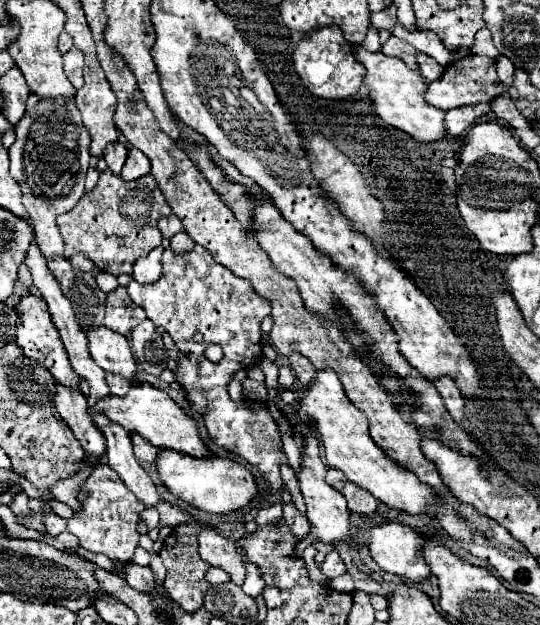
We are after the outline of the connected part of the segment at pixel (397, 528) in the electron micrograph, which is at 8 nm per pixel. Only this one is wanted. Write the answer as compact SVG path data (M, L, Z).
M399 522L381 524L377 528L371 528L367 542L369 542L371 556L379 564L379 568L393 572L393 574L397 574L397 576L401 576L403 580L409 580L409 582L423 582L423 580L431 578L429 566L423 560L425 538L421 534L417 534L415 530L411 530L409 526L399 524Z

